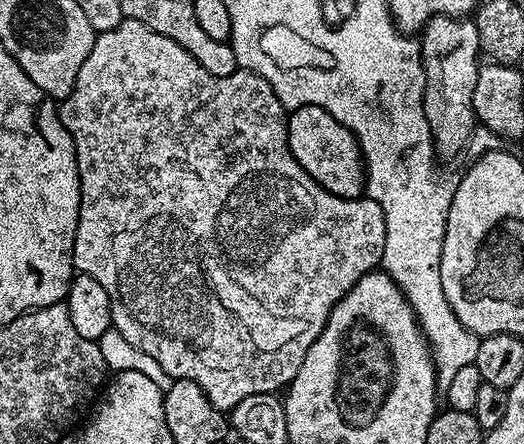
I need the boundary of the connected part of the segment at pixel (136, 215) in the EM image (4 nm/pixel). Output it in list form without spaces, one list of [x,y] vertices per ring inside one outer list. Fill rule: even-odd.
[[[125,19],[118,23],[118,27],[105,33],[96,34],[94,47],[90,47],[90,55],[86,55],[86,63],[82,63],[81,69],[78,70],[74,91],[70,91],[70,95],[59,102],[58,112],[61,123],[66,127],[70,139],[74,143],[78,179],[80,180],[80,206],[78,207],[78,227],[72,248],[72,267],[76,273],[85,273],[90,275],[90,279],[98,279],[98,283],[102,283],[106,295],[110,295],[112,328],[117,329],[130,343],[134,343],[134,347],[138,347],[138,351],[146,351],[146,355],[151,355],[162,366],[162,371],[166,371],[166,375],[170,375],[178,381],[190,379],[194,383],[198,383],[198,387],[202,387],[202,391],[206,391],[206,399],[210,399],[210,403],[214,403],[214,407],[218,407],[222,411],[231,411],[235,405],[242,403],[242,399],[246,399],[246,395],[262,395],[283,390],[292,382],[294,375],[298,375],[298,367],[302,367],[302,359],[306,359],[306,351],[310,351],[310,347],[314,347],[318,335],[322,335],[322,327],[326,327],[328,322],[328,312],[347,295],[350,287],[354,287],[354,283],[358,283],[358,279],[362,279],[380,265],[382,251],[386,247],[386,219],[382,215],[382,207],[378,207],[378,203],[374,203],[374,199],[370,199],[366,195],[359,197],[334,195],[323,189],[304,170],[298,163],[298,159],[294,159],[288,146],[288,113],[284,104],[278,99],[278,95],[274,95],[274,87],[270,87],[270,83],[266,79],[262,79],[262,75],[241,68],[237,68],[234,75],[225,77],[210,75],[210,71],[206,71],[206,67],[202,67],[198,63],[198,59],[194,59],[194,55],[190,55],[190,51],[178,47],[178,43],[174,43],[174,39],[166,39],[166,35],[158,35],[158,31],[150,31],[150,27],[146,27],[146,23]]]

